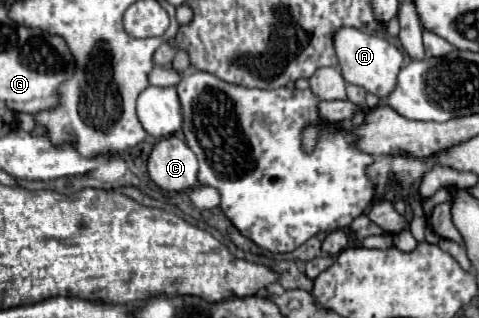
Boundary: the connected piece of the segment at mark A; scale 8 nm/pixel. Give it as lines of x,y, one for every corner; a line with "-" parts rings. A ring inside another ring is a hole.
341,28
335,34
335,52
339,58
341,74
349,84
365,88
369,94
375,94
381,100
387,100
389,92
397,86
397,72
403,66
403,52
393,46
389,40
375,36
375,34
365,34
357,28

